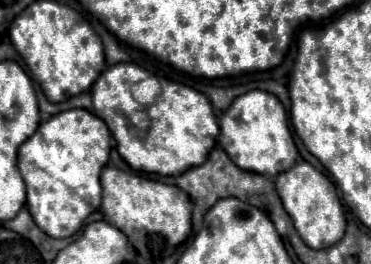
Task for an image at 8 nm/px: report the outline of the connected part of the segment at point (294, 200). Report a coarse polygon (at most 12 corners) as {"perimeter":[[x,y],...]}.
{"perimeter":[[298,162],[276,192],[310,248],[346,230],[332,180]]}

